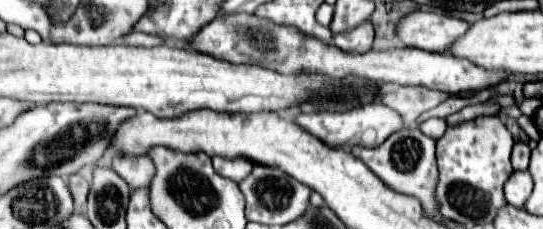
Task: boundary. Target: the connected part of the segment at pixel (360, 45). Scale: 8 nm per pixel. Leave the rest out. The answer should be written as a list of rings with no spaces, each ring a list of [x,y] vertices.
[[[364,22],[354,30],[348,30],[348,32],[334,36],[334,44],[350,54],[368,52],[372,48],[372,40],[374,40],[374,28],[370,22]]]

